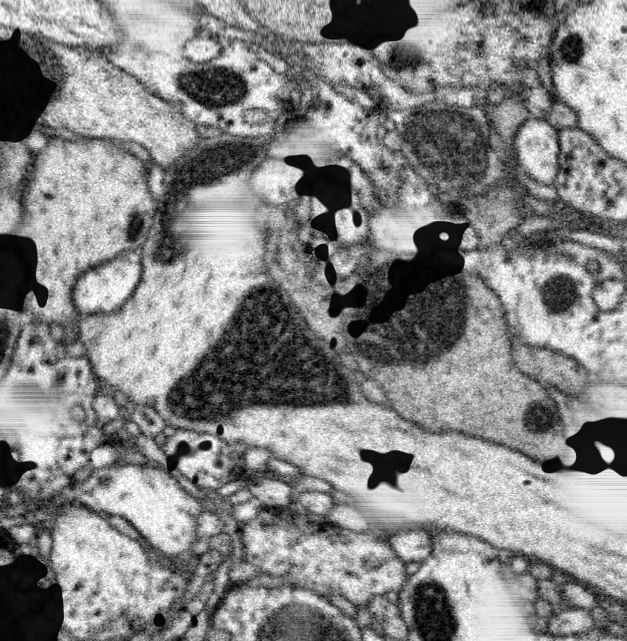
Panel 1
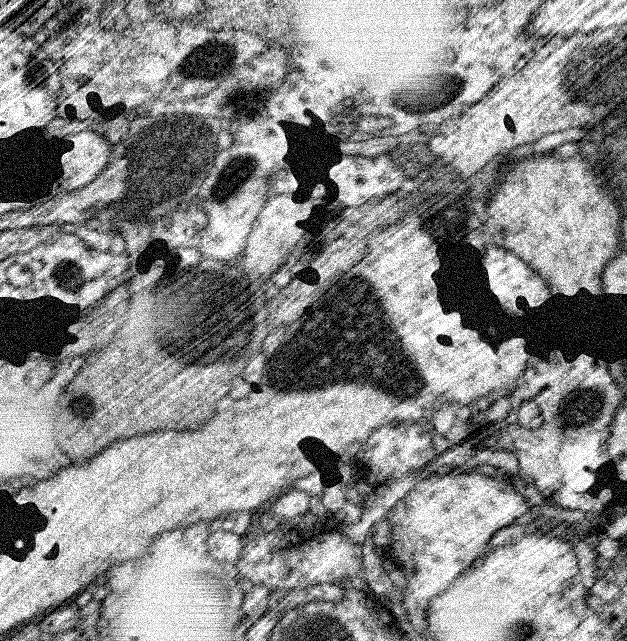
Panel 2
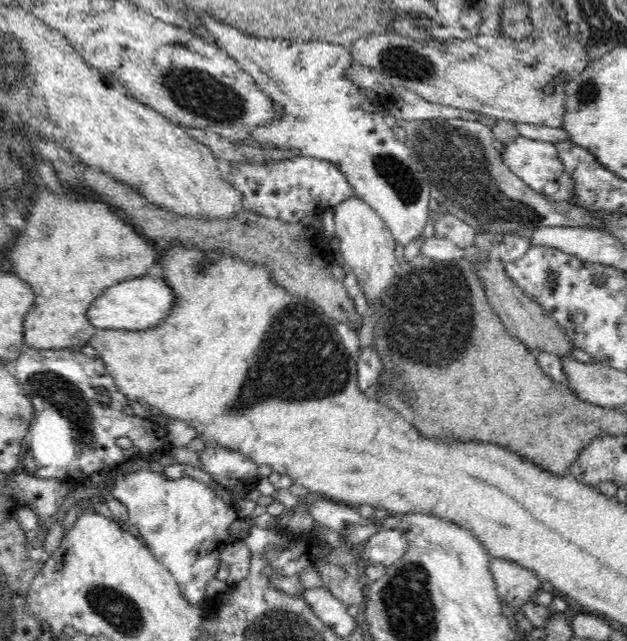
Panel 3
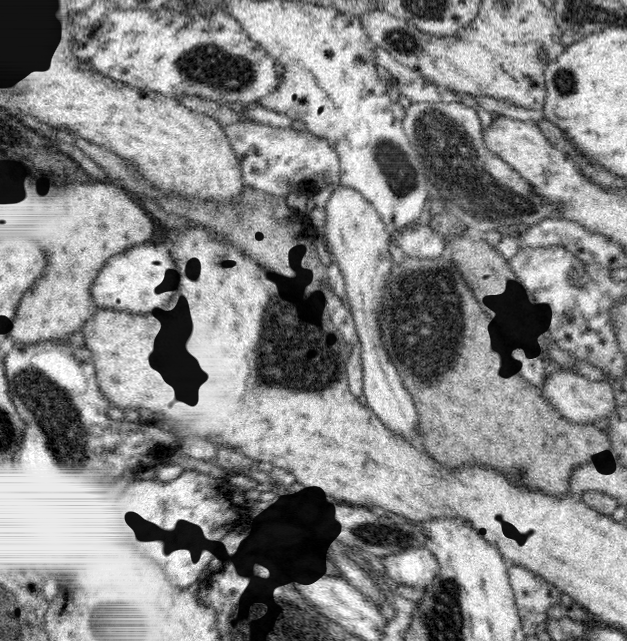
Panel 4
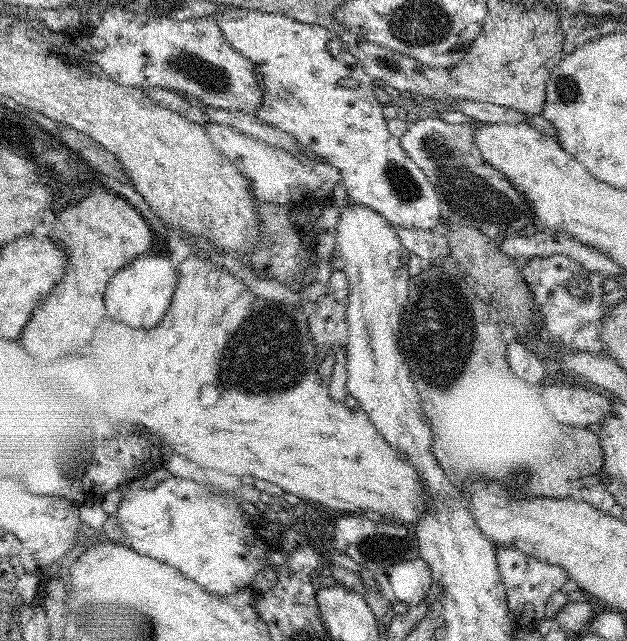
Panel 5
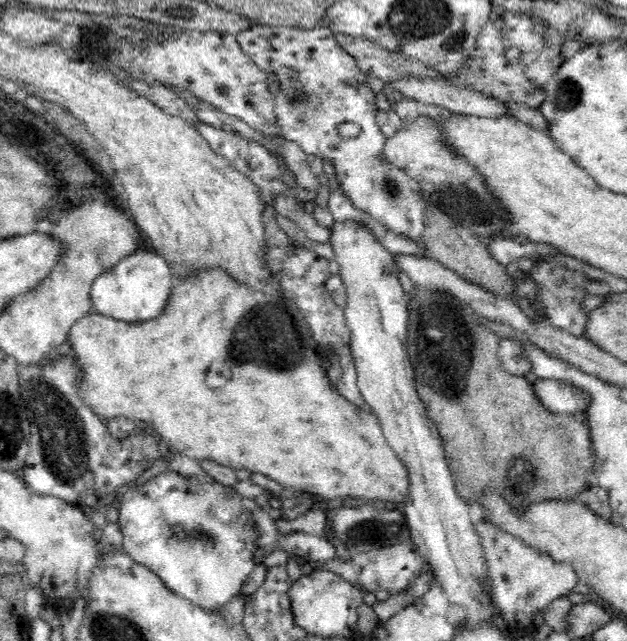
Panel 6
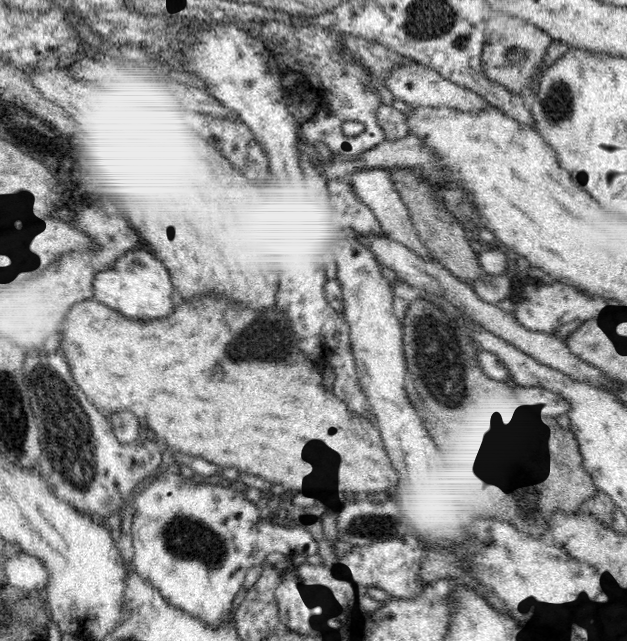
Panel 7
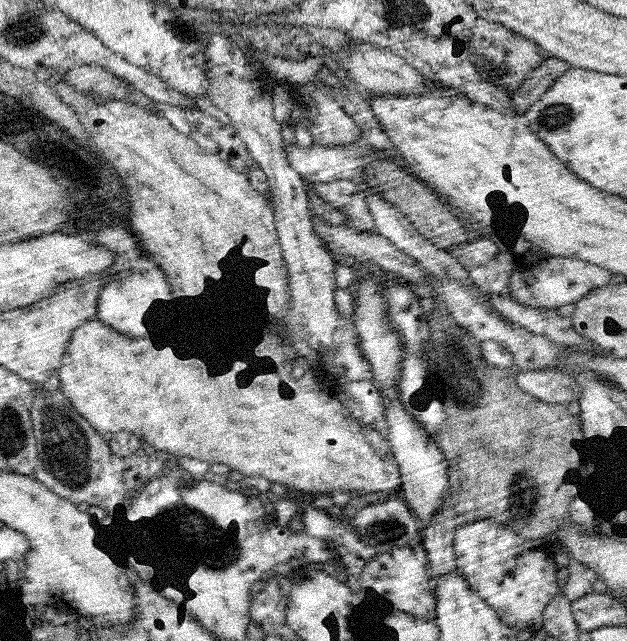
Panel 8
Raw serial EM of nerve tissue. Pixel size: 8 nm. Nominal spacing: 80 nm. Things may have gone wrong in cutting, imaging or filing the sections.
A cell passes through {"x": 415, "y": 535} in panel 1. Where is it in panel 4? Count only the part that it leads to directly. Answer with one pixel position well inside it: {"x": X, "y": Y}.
{"x": 415, "y": 568}

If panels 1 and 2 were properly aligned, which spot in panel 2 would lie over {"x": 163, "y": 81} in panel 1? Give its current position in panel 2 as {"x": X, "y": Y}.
{"x": 475, "y": 85}

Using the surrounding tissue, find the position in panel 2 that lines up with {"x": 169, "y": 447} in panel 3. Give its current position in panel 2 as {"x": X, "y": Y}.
{"x": 461, "y": 447}

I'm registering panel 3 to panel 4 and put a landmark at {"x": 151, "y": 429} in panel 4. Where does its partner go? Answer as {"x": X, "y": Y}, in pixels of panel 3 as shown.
{"x": 154, "y": 428}

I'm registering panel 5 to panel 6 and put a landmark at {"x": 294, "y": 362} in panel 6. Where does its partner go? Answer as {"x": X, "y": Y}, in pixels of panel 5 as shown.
{"x": 279, "y": 377}

